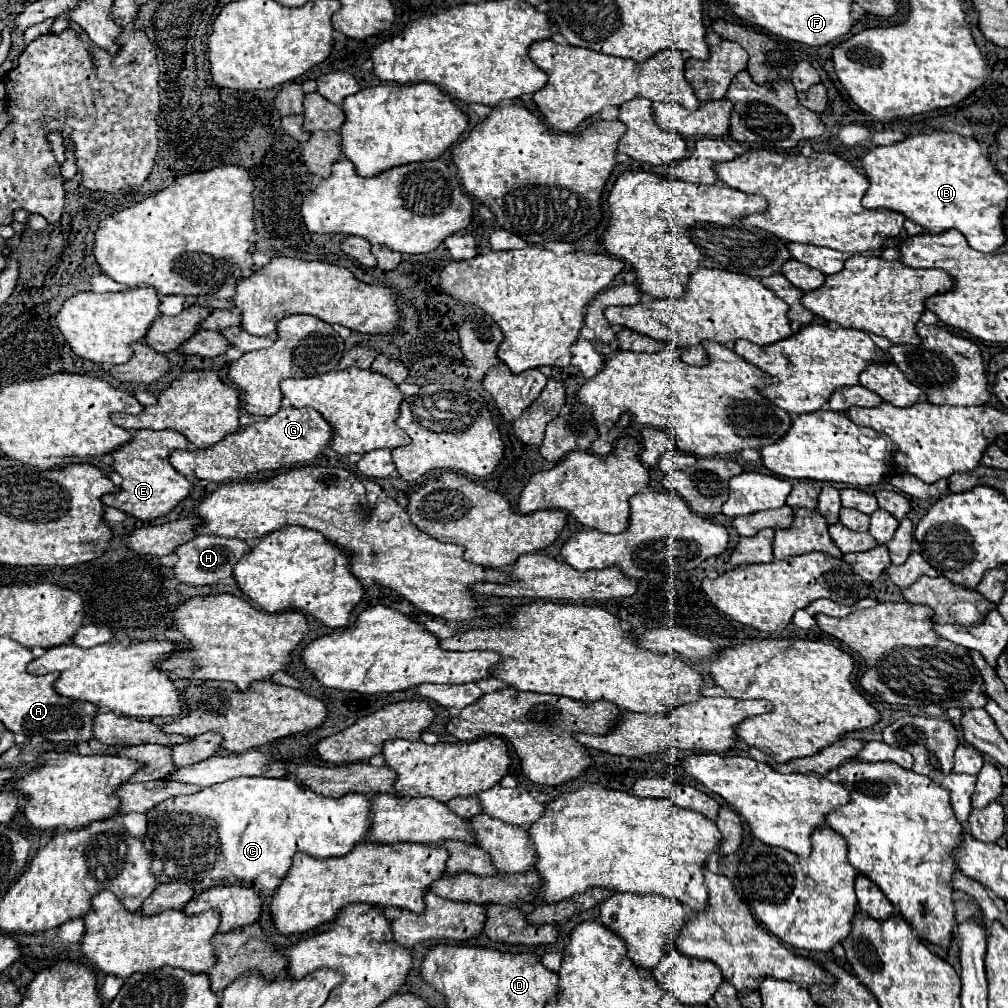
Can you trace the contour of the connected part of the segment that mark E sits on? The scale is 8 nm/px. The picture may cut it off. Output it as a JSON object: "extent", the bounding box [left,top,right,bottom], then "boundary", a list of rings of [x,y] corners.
{"extent":[102,430,192,520],"boundary":[[[174,430],[134,432],[130,442],[116,448],[116,452],[110,452],[114,460],[112,470],[118,472],[124,480],[120,490],[114,494],[106,494],[102,502],[140,520],[154,520],[158,516],[168,514],[192,490],[192,482],[188,482],[180,472],[176,472],[168,462],[168,454],[176,448],[188,448],[188,440],[180,436],[180,432]]]}

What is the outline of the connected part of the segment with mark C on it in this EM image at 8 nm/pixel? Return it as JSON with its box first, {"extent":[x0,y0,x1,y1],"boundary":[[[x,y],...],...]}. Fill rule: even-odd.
{"extent":[146,778,370,892],"boundary":[[[232,778],[208,786],[196,794],[174,796],[146,812],[146,848],[152,856],[164,862],[164,874],[180,880],[198,892],[204,890],[204,878],[222,882],[228,878],[250,882],[262,872],[282,878],[296,852],[306,852],[316,858],[342,856],[368,836],[370,828],[370,802],[364,794],[344,794],[344,798],[328,798],[312,792],[310,788],[288,778]]]}

